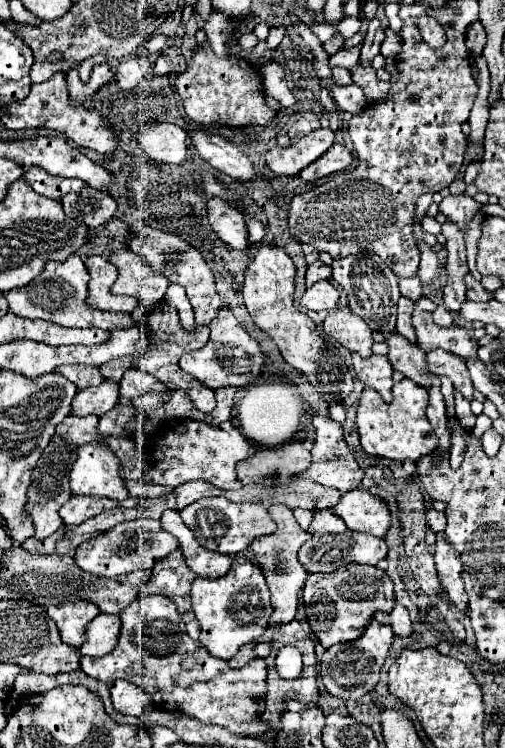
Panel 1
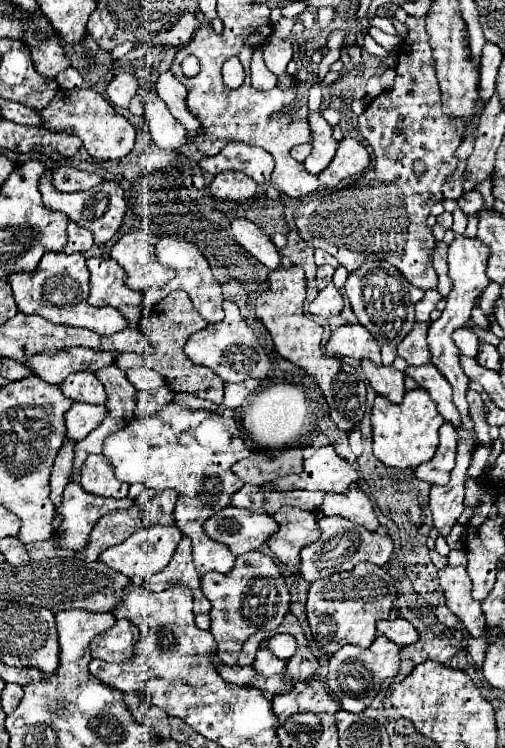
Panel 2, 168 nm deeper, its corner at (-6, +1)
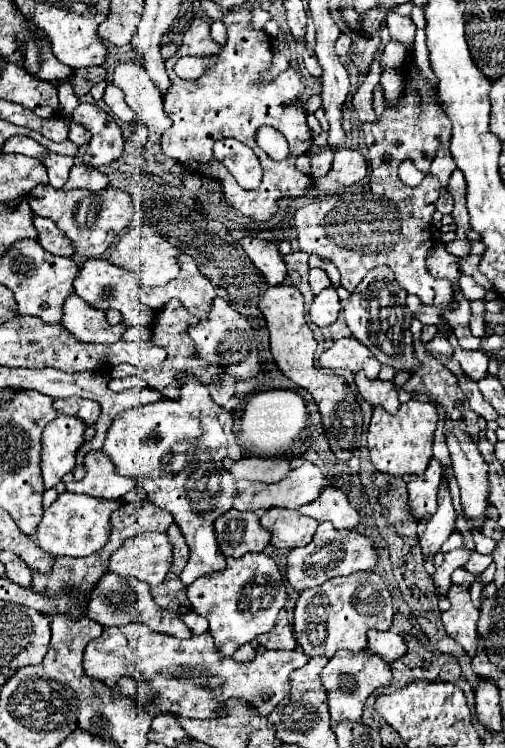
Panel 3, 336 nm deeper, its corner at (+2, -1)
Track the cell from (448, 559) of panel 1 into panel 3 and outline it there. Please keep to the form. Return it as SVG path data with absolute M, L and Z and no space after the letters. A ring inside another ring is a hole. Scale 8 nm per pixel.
M452 584L448 590L448 600L450 600L450 610L442 612L442 624L470 656L476 654L476 622L480 612L472 606L470 602L470 592L464 586Z

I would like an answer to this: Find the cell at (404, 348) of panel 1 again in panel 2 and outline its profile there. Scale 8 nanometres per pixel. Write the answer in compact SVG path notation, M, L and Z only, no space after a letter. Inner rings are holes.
M424 364L424 366L408 366L406 376L414 378L420 388L424 388L434 402L438 402L438 410L442 412L444 420L448 420L456 432L460 430L460 416L456 416L456 406L452 404L452 386L440 376L438 368L434 364Z

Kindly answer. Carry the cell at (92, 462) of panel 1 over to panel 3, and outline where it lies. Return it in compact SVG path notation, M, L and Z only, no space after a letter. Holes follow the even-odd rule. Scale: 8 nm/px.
M100 450L88 452L82 466L86 470L84 478L82 480L72 480L72 482L66 484L66 488L72 490L72 492L88 494L88 496L94 496L94 498L120 500L136 484L136 480L132 480L132 478L118 476L112 470L112 462L108 462L108 458Z

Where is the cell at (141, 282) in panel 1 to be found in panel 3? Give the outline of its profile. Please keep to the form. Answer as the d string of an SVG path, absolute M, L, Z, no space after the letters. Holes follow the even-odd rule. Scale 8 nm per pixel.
M140 224L140 226L132 228L132 230L128 230L118 240L118 244L110 250L110 254L106 254L106 260L110 264L116 264L116 266L122 266L126 270L136 272L140 276L140 284L142 286L164 286L170 280L174 280L178 270L180 270L180 266L176 262L176 256L178 256L178 248L176 246L172 246L162 236L158 236L150 226Z

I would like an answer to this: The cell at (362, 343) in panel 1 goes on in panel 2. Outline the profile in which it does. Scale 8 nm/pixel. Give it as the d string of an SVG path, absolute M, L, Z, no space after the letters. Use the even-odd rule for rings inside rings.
M344 324L336 332L332 332L328 344L326 344L328 356L348 356L356 360L368 358L370 362L382 366L380 360L380 344L370 336L370 332L360 324Z

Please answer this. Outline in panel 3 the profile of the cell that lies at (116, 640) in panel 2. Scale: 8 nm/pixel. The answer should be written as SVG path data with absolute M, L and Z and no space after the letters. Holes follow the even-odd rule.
M140 622L104 628L102 636L92 640L84 652L86 674L106 682L112 694L120 696L114 688L120 676L134 676L142 682L150 682L156 690L154 706L140 706L146 714L158 716L172 712L188 718L220 716L222 702L228 698L244 698L246 702L254 704L260 716L266 716L288 696L290 674L304 666L304 662L308 662L308 656L300 650L270 650L258 654L252 662L238 664L232 658L218 654L210 634L178 640L152 632Z

